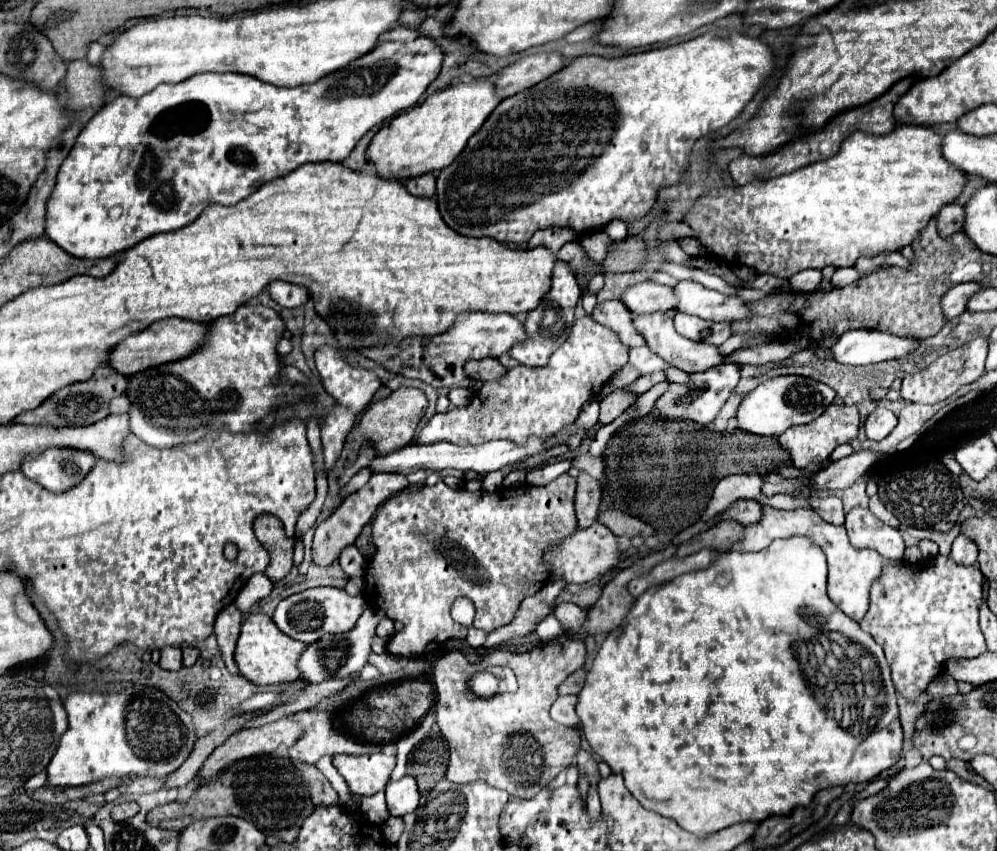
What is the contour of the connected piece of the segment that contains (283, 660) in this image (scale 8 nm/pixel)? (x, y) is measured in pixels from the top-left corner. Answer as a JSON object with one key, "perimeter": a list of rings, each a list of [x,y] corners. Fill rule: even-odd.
{"perimeter":[[[249,614],[247,620],[241,626],[241,636],[235,648],[235,662],[249,682],[267,686],[267,684],[281,684],[281,682],[295,682],[299,678],[297,660],[299,652],[303,652],[305,644],[299,644],[297,640],[291,640],[289,636],[283,636],[275,622],[267,614]]]}

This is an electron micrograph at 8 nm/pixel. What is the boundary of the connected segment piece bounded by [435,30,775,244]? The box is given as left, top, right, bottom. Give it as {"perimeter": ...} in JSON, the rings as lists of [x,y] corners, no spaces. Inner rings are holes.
{"perimeter":[[[729,30],[725,38],[715,36],[713,32],[705,32],[703,36],[697,36],[689,42],[679,42],[665,48],[655,48],[639,54],[629,54],[621,58],[603,58],[603,56],[581,56],[573,58],[563,70],[559,70],[555,76],[517,92],[515,96],[505,98],[497,110],[487,118],[487,122],[481,126],[481,130],[467,142],[467,148],[441,170],[437,176],[437,202],[439,212],[449,228],[453,228],[457,234],[463,236],[489,236],[501,244],[525,244],[537,230],[543,228],[571,228],[577,236],[585,236],[589,232],[597,232],[605,228],[611,220],[639,220],[643,218],[655,204],[657,194],[663,188],[679,184],[689,168],[689,156],[693,144],[711,132],[717,132],[719,128],[727,126],[735,116],[741,114],[741,110],[751,102],[751,98],[757,94],[757,90],[771,78],[775,66],[775,54],[769,44],[765,44],[759,38],[741,34],[737,30]]]}

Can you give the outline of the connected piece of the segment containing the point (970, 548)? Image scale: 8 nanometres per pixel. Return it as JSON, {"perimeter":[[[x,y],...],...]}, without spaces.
{"perimeter":[[[957,536],[955,542],[953,542],[953,548],[951,548],[951,558],[953,558],[957,564],[973,566],[975,560],[977,560],[977,546],[975,546],[969,538]]]}

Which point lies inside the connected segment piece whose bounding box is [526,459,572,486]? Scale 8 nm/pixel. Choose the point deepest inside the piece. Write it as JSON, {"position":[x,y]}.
{"position":[541,476]}

